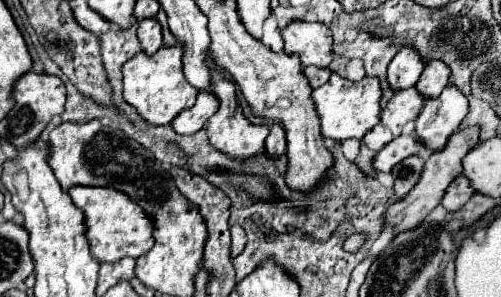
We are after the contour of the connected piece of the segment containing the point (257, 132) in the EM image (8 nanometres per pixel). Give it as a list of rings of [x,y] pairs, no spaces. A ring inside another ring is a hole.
[[[213,74],[211,76],[211,82],[213,82],[213,92],[219,96],[221,100],[221,106],[219,110],[209,118],[207,122],[207,136],[209,136],[209,142],[221,150],[221,152],[227,152],[229,156],[233,158],[247,158],[247,156],[253,156],[257,152],[263,152],[265,150],[265,138],[269,134],[269,128],[265,124],[261,126],[255,126],[251,124],[245,116],[243,116],[243,108],[239,104],[236,96],[236,86],[231,80],[223,80],[221,76]]]

